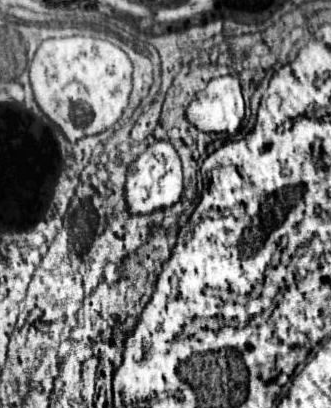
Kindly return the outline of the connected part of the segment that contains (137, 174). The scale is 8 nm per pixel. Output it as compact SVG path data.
M167 140L153 142L143 154L137 156L133 168L129 168L125 182L125 204L129 214L151 214L161 208L171 208L183 196L183 170L181 158L173 144Z

